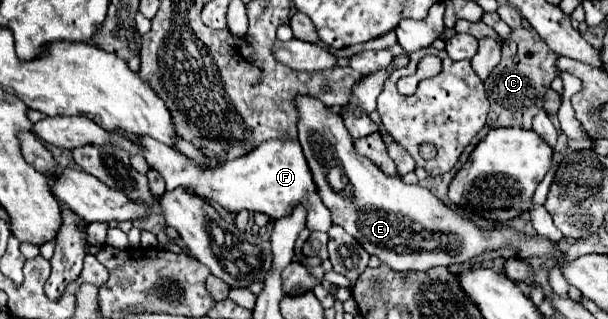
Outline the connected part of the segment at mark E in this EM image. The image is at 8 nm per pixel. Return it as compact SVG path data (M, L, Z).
M298 96L298 112L298 142L312 170L318 194L324 206L332 212L332 222L342 226L370 256L376 256L392 270L406 272L464 264L486 250L508 244L516 246L518 256L522 258L554 256L558 264L564 260L564 254L554 248L554 242L542 236L526 238L506 226L482 232L472 222L446 208L430 190L422 186L408 186L398 176L382 174L368 158L362 158L354 150L352 136L348 134L342 118L328 112L316 98Z

